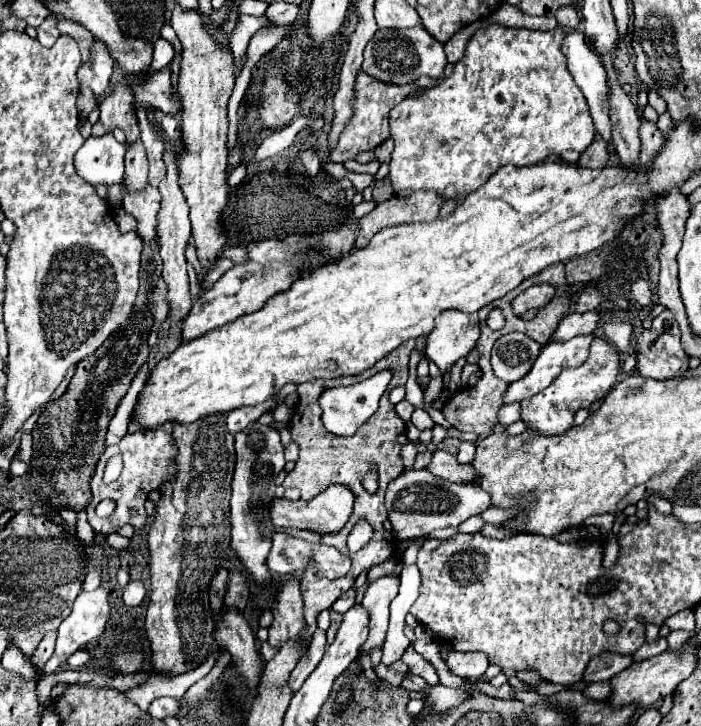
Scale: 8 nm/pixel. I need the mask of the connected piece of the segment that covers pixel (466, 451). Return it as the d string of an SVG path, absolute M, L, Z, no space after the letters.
M460 441L456 459L458 459L460 463L468 463L468 461L472 461L472 457L474 457L474 443L470 443L470 441Z

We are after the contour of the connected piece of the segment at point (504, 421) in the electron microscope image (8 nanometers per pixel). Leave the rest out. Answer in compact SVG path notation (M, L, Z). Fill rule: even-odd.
M510 403L510 405L504 405L500 411L498 411L498 423L502 427L508 427L512 425L514 421L520 419L520 405L518 403Z

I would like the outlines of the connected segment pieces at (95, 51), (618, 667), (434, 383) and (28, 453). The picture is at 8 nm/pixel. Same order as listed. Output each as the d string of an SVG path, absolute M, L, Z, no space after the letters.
M94 41L90 61L82 63L82 67L78 69L78 81L80 85L90 85L96 103L100 103L100 97L110 83L112 71L114 71L114 59L108 55L106 47L100 41Z
M600 653L594 657L594 661L588 663L586 673L582 677L584 683L594 683L594 681L608 681L616 673L624 671L626 667L632 665L630 655L616 655L616 653Z
M436 377L436 379L430 379L426 389L424 389L424 405L432 405L434 399L438 399L438 395L442 393L442 379Z
M24 433L21 436L20 450L17 457L28 465L30 464L33 454L32 443L33 441L30 433Z

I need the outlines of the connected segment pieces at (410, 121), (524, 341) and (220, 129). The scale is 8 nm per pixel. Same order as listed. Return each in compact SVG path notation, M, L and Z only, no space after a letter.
M502 25L478 29L450 77L418 97L406 97L390 111L394 151L388 179L392 189L396 193L434 189L444 201L459 201L485 184L502 165L538 165L544 163L548 155L568 149L582 153L594 141L596 129L586 99L576 87L566 65L566 55L560 49L564 37L566 31L562 27L552 31L512 29Z
M510 333L500 337L492 349L494 375L506 383L518 381L530 371L540 349L542 345L524 333Z
M180 5L174 7L172 13L172 27L182 43L182 65L180 65L180 79L178 79L178 91L182 95L182 139L184 139L184 149L182 157L178 161L180 167L180 187L184 191L184 197L190 205L190 221L192 221L192 237L196 243L198 257L204 265L208 267L208 261L212 261L226 243L226 237L222 233L220 225L220 213L226 205L228 199L228 185L226 185L226 133L228 133L228 117L226 117L226 103L232 95L234 87L234 71L236 71L236 59L234 53L228 49L228 45L218 43L212 33L208 33L206 23L200 15L198 9L184 9Z

